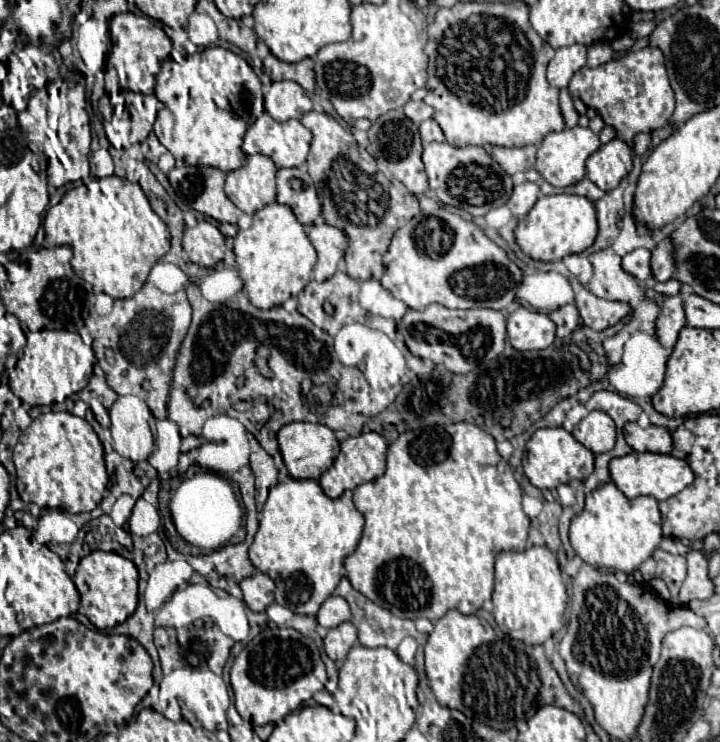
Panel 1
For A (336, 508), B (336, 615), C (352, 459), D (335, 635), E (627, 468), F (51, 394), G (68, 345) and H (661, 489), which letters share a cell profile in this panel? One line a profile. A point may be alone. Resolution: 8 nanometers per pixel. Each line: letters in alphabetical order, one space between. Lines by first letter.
A
B
C
D
E H
F G

